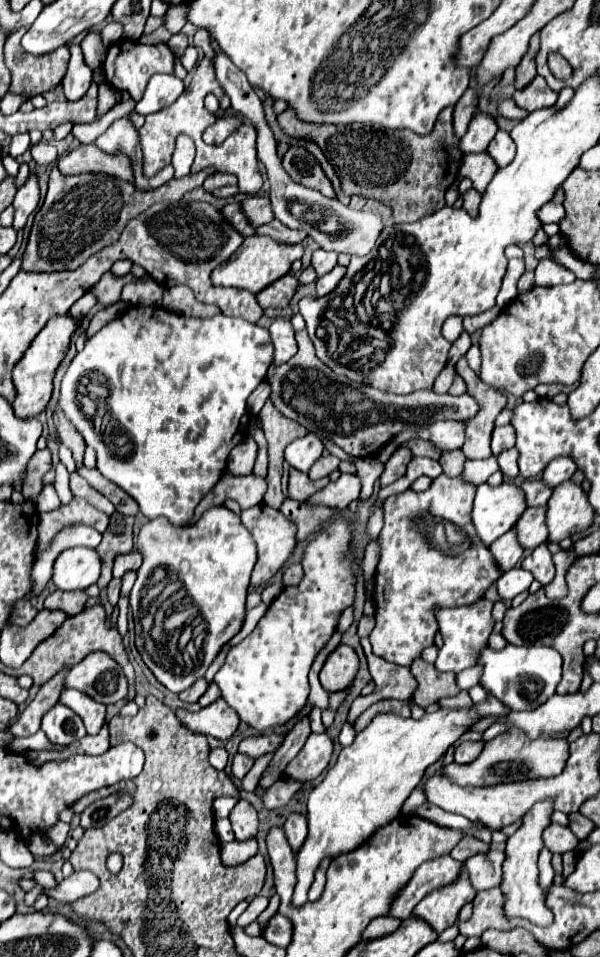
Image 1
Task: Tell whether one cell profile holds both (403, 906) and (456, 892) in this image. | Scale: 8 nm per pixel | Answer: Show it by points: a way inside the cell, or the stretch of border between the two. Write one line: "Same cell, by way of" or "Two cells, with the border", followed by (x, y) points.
Two cells, with the border (412, 916), (415, 907), (431, 891), (449, 886), (451, 883), (456, 883), (462, 868), (464, 868)

